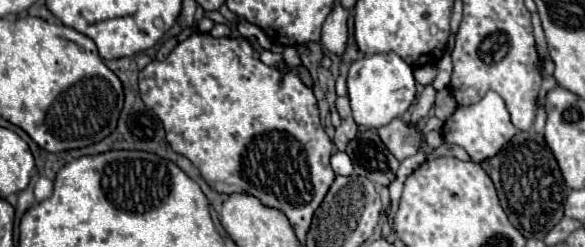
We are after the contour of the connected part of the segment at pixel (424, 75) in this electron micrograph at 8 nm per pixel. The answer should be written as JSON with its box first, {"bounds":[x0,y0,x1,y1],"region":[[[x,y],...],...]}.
{"bounds":[415,66,437,86],"region":[[[421,66],[419,70],[415,70],[415,80],[423,86],[431,84],[435,80],[435,76],[437,76],[437,66]]]}

